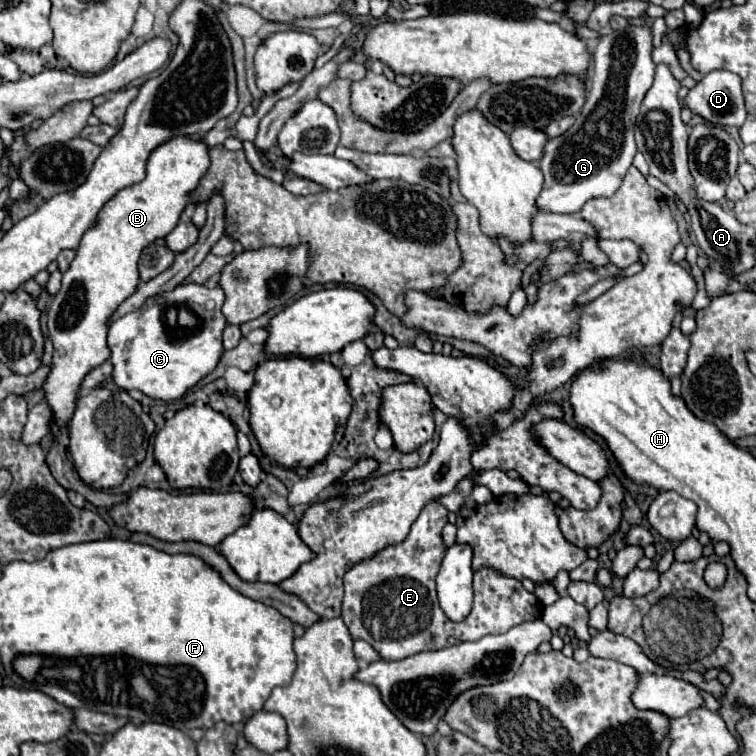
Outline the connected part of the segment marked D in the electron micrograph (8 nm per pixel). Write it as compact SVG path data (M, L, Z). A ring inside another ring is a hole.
M711 71L681 101L695 115L705 117L713 125L741 127L747 111L743 105L741 79L729 71Z

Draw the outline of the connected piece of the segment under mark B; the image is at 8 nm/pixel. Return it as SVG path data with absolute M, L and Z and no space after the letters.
M173 137L167 143L159 145L149 161L147 161L147 175L143 181L121 189L101 211L99 215L99 223L97 227L91 227L83 239L81 245L77 249L77 255L69 267L67 273L63 273L63 285L59 289L59 293L53 297L53 303L49 307L49 315L47 315L47 329L49 329L49 337L53 341L55 353L53 353L53 369L43 385L45 391L45 399L49 403L49 407L55 411L55 431L53 435L59 439L61 437L61 427L69 423L73 411L75 411L75 397L79 393L79 385L81 379L93 369L99 367L101 363L105 363L109 359L109 347L107 347L107 319L109 315L129 297L133 295L137 283L139 283L139 275L137 275L137 261L139 255L143 251L143 247L147 247L149 243L153 243L155 239L163 239L169 231L173 231L173 227L177 225L177 219L181 215L181 211L189 205L189 191L193 191L197 187L197 183L201 181L201 175L205 175L205 171L209 169L209 149L191 137Z

